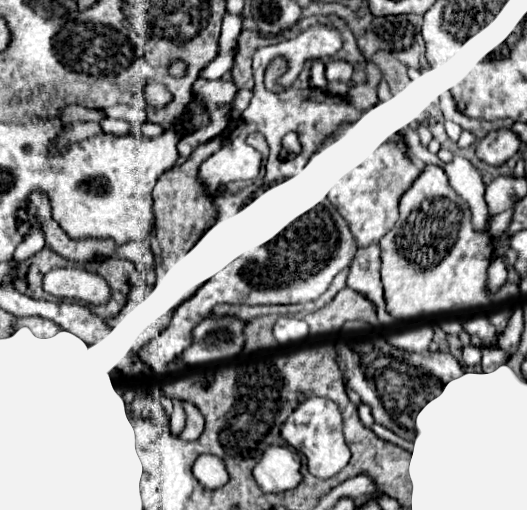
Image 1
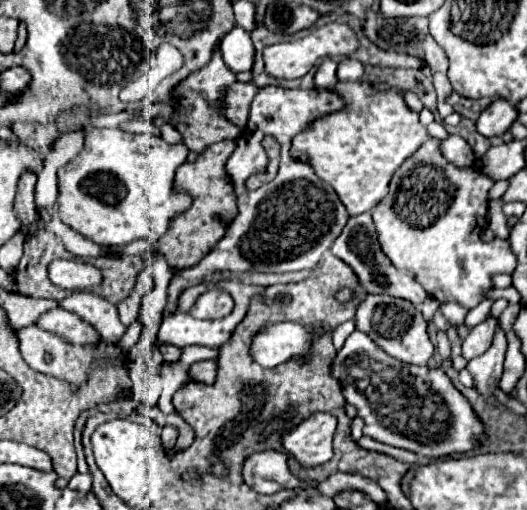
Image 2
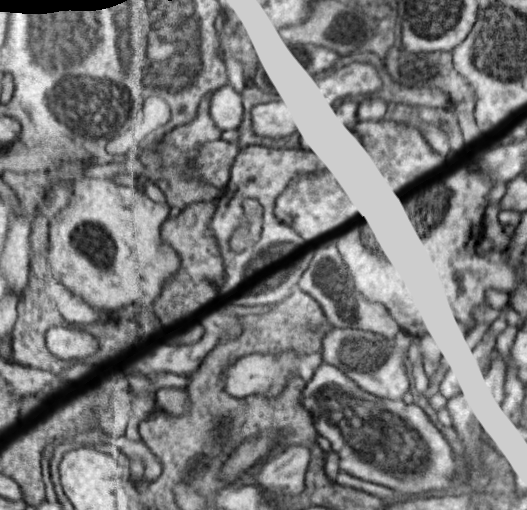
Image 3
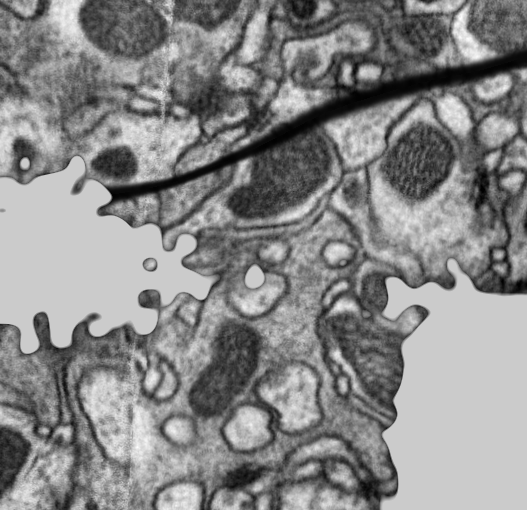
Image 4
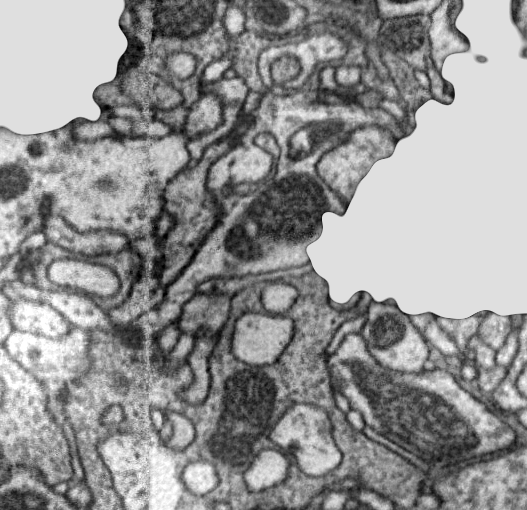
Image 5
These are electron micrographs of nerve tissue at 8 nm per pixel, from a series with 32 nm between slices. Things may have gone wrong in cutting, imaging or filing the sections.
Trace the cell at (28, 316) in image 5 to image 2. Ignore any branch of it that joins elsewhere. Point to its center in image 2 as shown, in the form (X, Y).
(67, 325)

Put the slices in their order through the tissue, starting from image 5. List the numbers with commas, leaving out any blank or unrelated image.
5, 1, 4, 2, 3

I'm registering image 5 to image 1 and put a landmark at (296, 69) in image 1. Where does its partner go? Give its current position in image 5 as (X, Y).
(304, 71)

